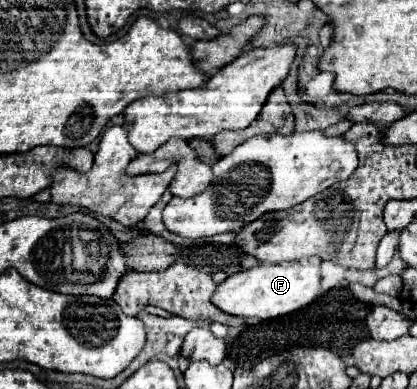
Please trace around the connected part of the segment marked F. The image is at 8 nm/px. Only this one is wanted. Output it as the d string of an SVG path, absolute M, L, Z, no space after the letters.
M281 262L259 264L249 270L231 274L213 294L213 304L227 314L243 318L271 320L297 312L321 296L321 266L311 262Z

